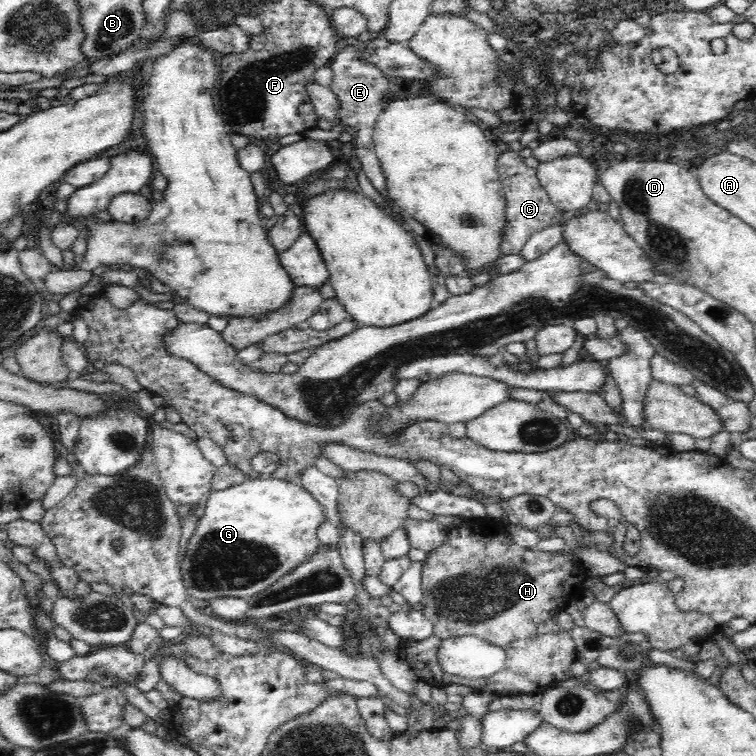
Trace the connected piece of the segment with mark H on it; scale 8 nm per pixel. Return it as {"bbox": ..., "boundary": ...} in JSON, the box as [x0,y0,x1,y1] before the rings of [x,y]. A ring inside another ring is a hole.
{"bbox":[405,518,616,697],"boundary":[[[463,518],[458,525],[462,528],[448,531],[446,543],[429,553],[422,563],[422,611],[431,622],[433,631],[424,640],[405,643],[406,664],[417,674],[419,680],[428,684],[433,681],[444,686],[459,684],[471,688],[473,692],[492,692],[495,696],[502,697],[544,693],[571,676],[571,666],[577,658],[574,637],[558,626],[556,614],[560,614],[570,601],[578,601],[582,597],[581,587],[587,574],[580,552],[610,553],[616,544],[614,533],[598,529],[577,530],[573,545],[565,545],[563,549],[554,552],[544,552],[516,544],[505,530],[489,536],[478,534],[476,530],[468,528],[472,523],[474,520],[471,518]],[[460,636],[471,636],[500,647],[505,652],[504,668],[492,676],[478,679],[466,679],[448,673],[438,661],[438,652],[446,640]]]}

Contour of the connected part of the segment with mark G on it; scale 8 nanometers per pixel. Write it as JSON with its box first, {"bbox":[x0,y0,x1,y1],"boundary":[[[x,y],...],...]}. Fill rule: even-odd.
{"bbox":[180,476,327,602],"boundary":[[[273,476],[246,477],[240,484],[220,492],[211,492],[208,502],[201,509],[200,519],[180,568],[187,598],[207,602],[216,598],[248,600],[258,592],[264,592],[320,554],[323,544],[317,535],[318,528],[327,518],[326,507],[302,485]]]}

